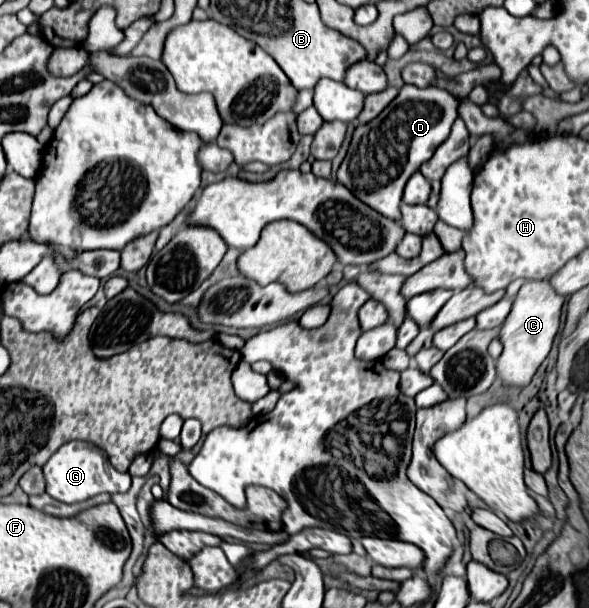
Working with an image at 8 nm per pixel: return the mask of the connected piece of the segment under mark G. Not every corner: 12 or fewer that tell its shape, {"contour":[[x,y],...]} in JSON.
{"contour":[[86,441],[64,443],[42,467],[46,493],[80,503],[126,493],[130,475]]}

